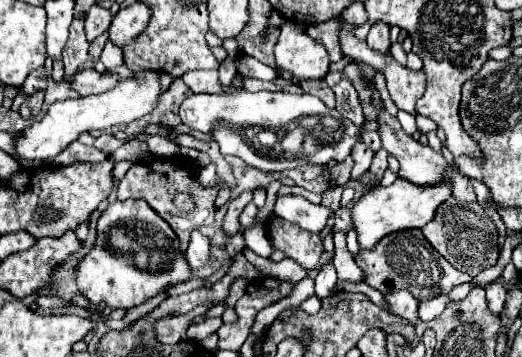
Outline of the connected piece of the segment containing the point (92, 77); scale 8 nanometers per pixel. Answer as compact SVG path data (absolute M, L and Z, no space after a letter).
M119 66L119 72L95 72L95 70L79 70L71 78L71 88L77 90L81 96L91 96L91 94L101 94L111 90L119 80L131 76L129 68Z

